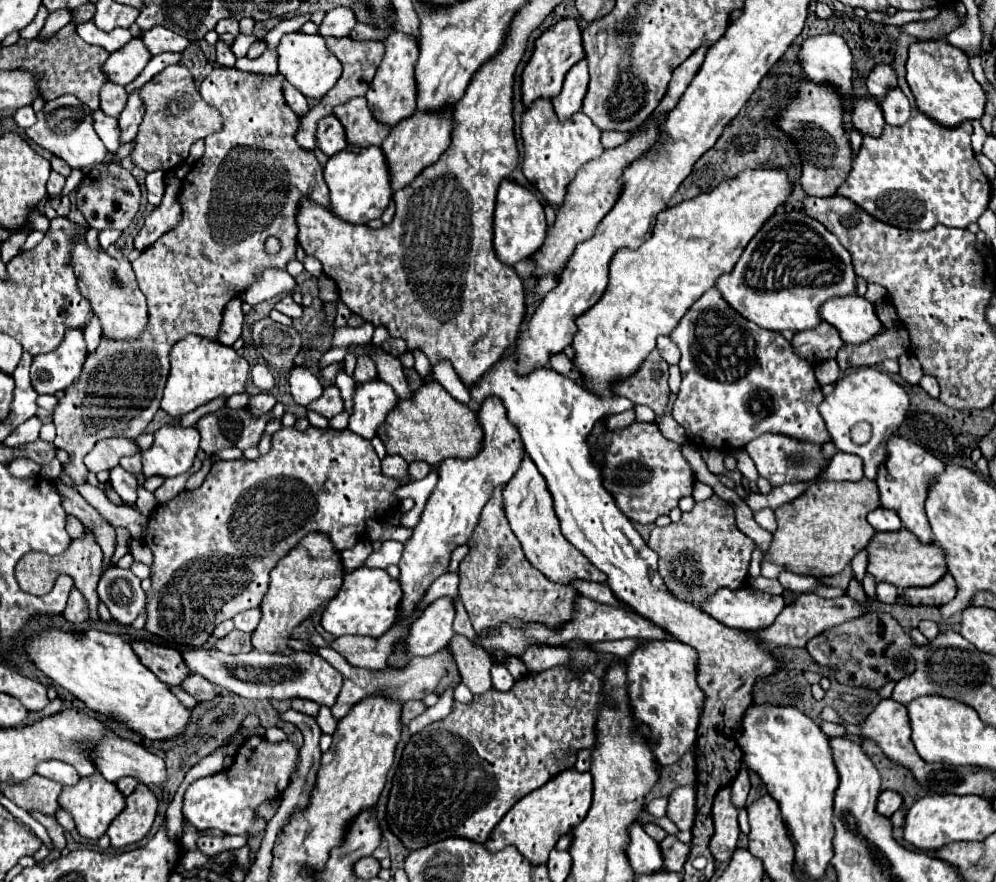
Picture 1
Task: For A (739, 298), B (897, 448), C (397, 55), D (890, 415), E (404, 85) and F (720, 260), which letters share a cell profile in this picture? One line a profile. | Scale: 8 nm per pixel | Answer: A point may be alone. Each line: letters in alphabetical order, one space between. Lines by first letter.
A
B
C E
D
F

